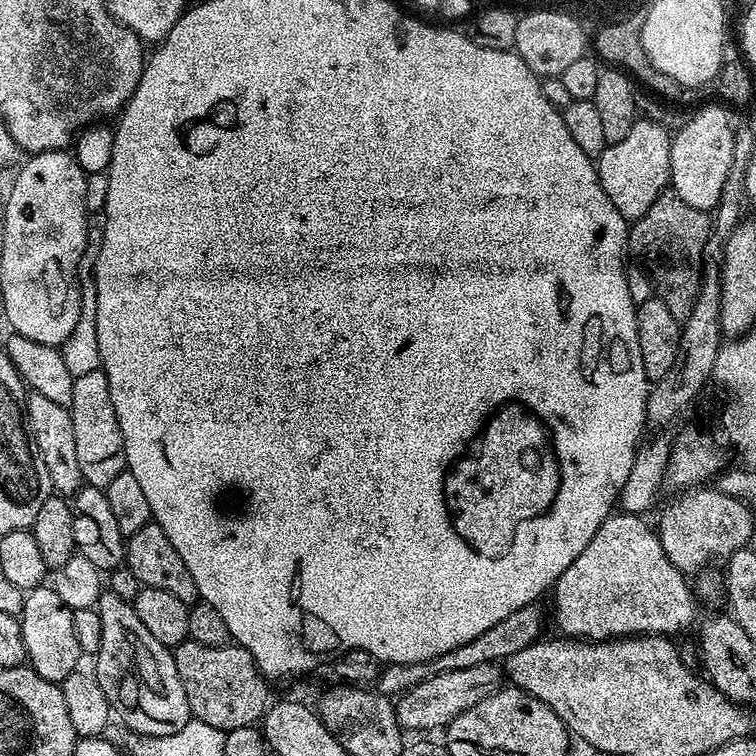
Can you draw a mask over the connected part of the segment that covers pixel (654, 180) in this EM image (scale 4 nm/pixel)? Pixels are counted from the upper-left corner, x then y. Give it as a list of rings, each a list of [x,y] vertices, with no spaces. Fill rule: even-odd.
[[[637,119],[636,125],[622,138],[604,149],[596,164],[596,173],[600,175],[600,185],[606,190],[606,196],[622,214],[624,219],[634,222],[654,206],[659,196],[665,195],[672,178],[670,150],[672,136],[656,120]]]

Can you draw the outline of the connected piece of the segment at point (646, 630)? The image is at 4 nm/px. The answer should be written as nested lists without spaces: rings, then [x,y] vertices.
[[[623,510],[605,518],[594,538],[590,538],[586,550],[582,550],[582,554],[578,554],[556,580],[556,624],[565,637],[595,642],[641,634],[673,634],[695,622],[697,597],[694,592],[692,597],[684,581],[687,580],[685,573],[676,568],[666,550],[662,550],[657,529],[653,525],[651,528],[644,519],[643,515]]]

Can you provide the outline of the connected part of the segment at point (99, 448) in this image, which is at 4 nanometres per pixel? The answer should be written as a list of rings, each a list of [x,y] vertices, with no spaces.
[[[99,367],[90,374],[82,374],[73,382],[73,400],[70,407],[74,422],[74,442],[78,453],[78,470],[82,470],[84,484],[90,488],[107,489],[118,474],[126,471],[126,454],[122,430],[110,402],[110,382]]]

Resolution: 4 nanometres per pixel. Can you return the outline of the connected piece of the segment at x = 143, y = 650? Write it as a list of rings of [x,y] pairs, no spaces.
[[[107,590],[101,592],[95,609],[102,618],[102,642],[100,649],[94,653],[94,675],[98,686],[102,686],[102,694],[106,694],[109,709],[115,715],[116,712],[120,715],[119,723],[139,736],[169,736],[182,730],[182,726],[188,724],[192,711],[186,702],[186,690],[182,690],[182,682],[178,678],[169,645],[158,642],[158,638],[154,638],[154,634],[150,634],[150,630],[142,626],[131,603],[118,598],[118,594]]]

